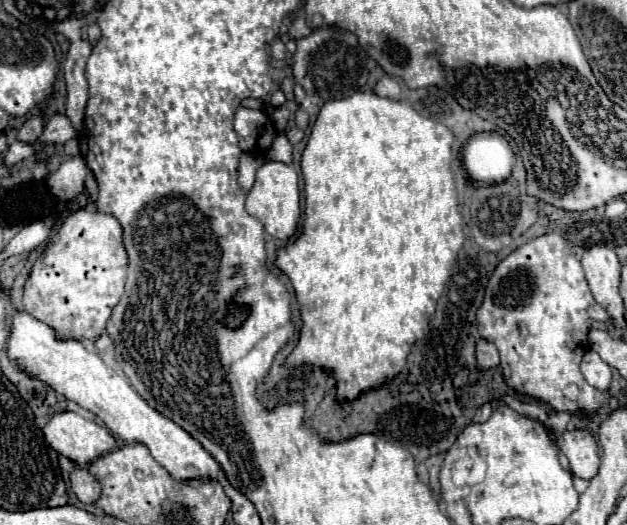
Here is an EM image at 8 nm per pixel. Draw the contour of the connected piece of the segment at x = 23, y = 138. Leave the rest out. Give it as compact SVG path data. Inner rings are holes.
M35 116L35 118L29 118L17 132L17 140L19 142L27 142L27 144L33 144L43 132L43 118Z

